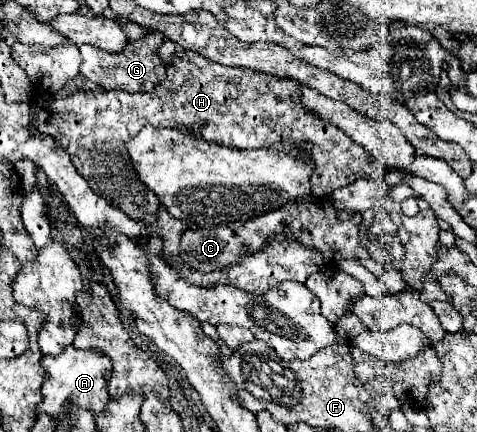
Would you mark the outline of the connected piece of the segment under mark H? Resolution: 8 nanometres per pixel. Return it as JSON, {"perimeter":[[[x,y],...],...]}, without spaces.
{"perimeter":[[[177,50],[167,66],[167,76],[151,94],[127,94],[123,90],[103,92],[77,92],[67,98],[31,102],[33,120],[43,134],[53,136],[65,148],[77,172],[91,180],[89,186],[95,194],[103,196],[115,208],[123,210],[129,218],[147,226],[155,224],[157,208],[161,206],[155,192],[151,192],[139,176],[135,176],[133,162],[125,154],[125,142],[139,134],[147,124],[162,128],[195,130],[211,142],[235,148],[271,148],[275,142],[311,140],[315,178],[313,196],[327,198],[333,190],[355,182],[357,178],[379,180],[387,168],[373,160],[365,150],[355,144],[343,130],[331,122],[323,122],[313,110],[301,102],[299,80],[289,76],[273,76],[247,68],[227,68],[207,60],[193,50]]]}

